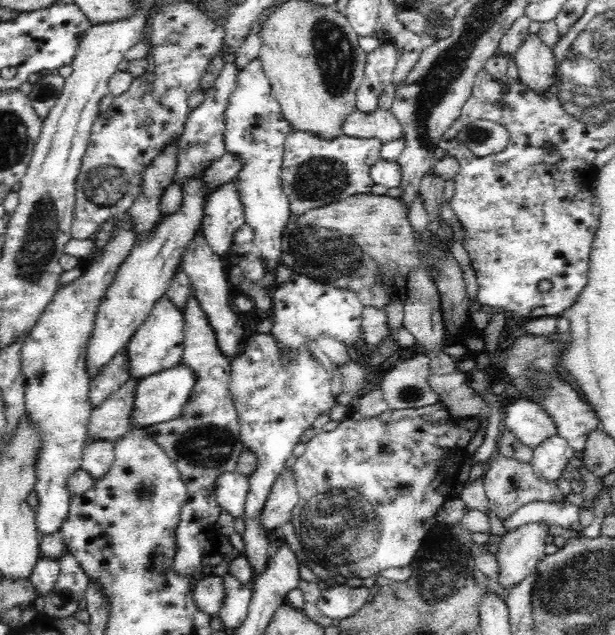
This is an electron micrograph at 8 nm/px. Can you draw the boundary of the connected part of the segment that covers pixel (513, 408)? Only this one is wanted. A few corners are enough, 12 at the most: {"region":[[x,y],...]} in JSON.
{"region":[[513,397],[501,427],[531,448],[557,435],[539,403]]}

